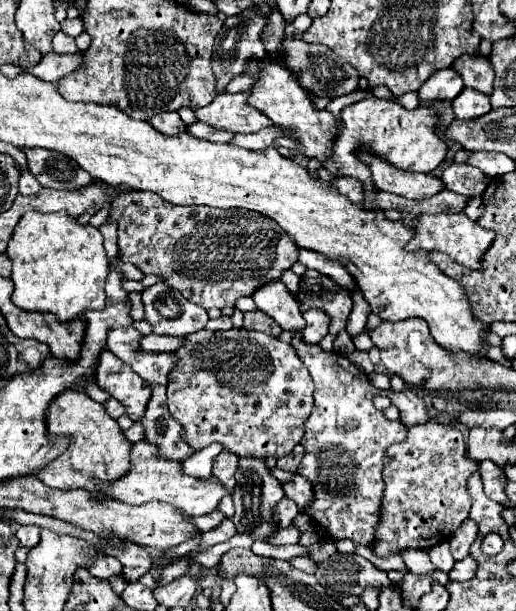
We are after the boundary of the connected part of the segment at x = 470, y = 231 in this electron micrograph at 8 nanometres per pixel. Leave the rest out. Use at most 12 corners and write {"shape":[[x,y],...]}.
{"shape":[[419,213],[409,251],[477,269],[495,231],[465,213]]}

